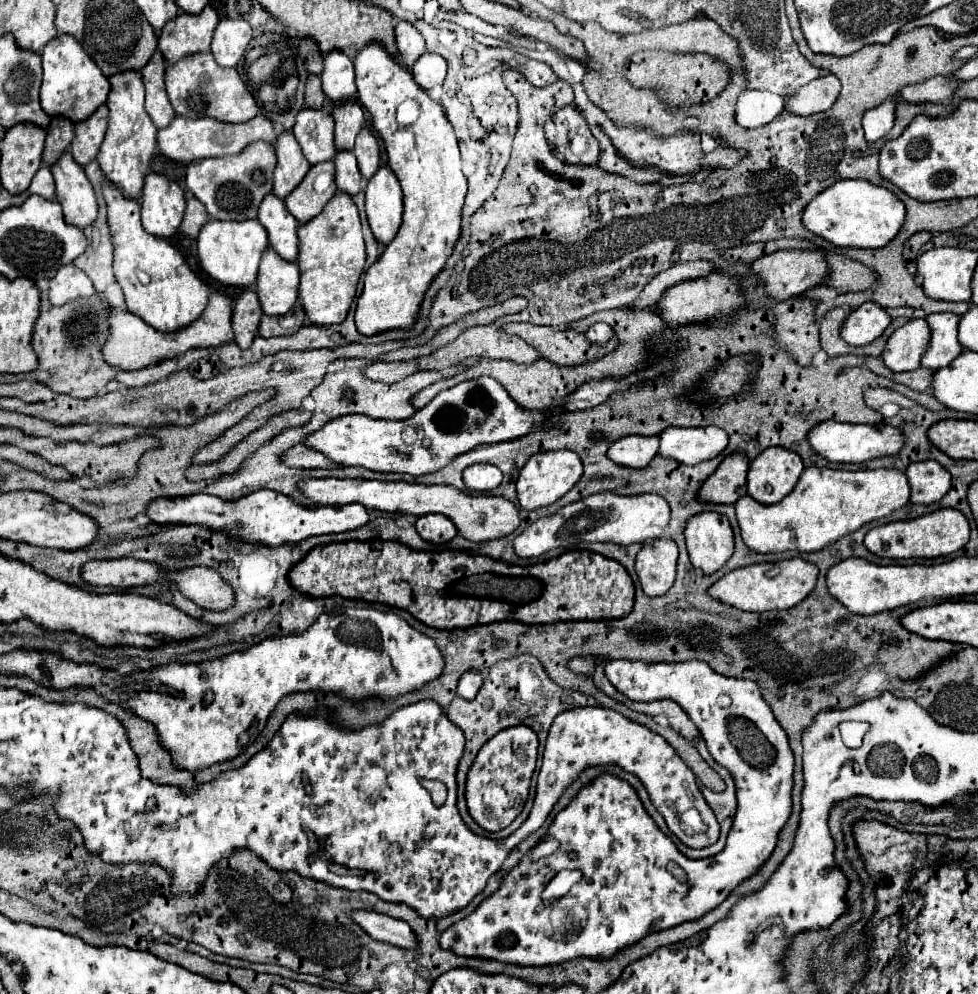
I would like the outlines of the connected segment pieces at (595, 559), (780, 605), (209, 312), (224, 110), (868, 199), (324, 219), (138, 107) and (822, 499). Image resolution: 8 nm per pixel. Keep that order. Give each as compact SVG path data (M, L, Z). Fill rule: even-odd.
M348 540L328 546L316 546L314 550L310 550L306 558L290 570L290 582L294 588L314 598L342 596L396 606L408 610L420 622L442 630L490 624L498 620L518 620L524 624L552 624L558 620L606 620L622 618L634 606L634 584L628 570L622 568L620 562L588 550L566 552L558 558L534 566L510 566L488 556L472 556L458 550L422 552L394 540Z
M798 558L782 560L778 562L780 574L770 578L768 570L772 568L772 562L760 562L760 564L750 564L744 568L738 568L724 578L720 578L708 592L712 598L726 602L738 610L746 612L766 612L766 610L788 610L796 604L800 604L816 586L818 580L818 568L816 564Z
M216 292L210 296L206 310L202 312L202 316L194 324L190 324L178 332L164 334L164 332L158 332L156 328L148 326L138 316L134 316L130 312L122 312L118 308L112 308L110 310L110 336L102 348L104 358L112 368L130 372L130 370L142 370L142 368L148 368L148 366L158 364L162 360L174 358L186 350L192 350L192 348L216 348L216 346L228 344L234 340L234 332L230 326L232 310L234 310L232 300L228 296Z
M198 52L178 60L176 64L170 64L166 68L166 90L176 114L184 118L208 116L220 122L238 124L254 118L260 112L254 96L248 92L238 70L218 66L210 52Z
M838 180L806 206L802 222L810 232L822 236L834 246L880 248L900 232L904 218L906 206L890 190L874 186L866 180Z
M336 194L328 206L314 220L302 224L298 228L300 238L300 300L304 312L314 326L330 326L342 324L348 316L352 300L356 296L358 280L364 272L366 250L360 228L358 208L348 198L348 194Z
M124 72L124 74L116 74L110 78L110 94L108 94L108 102L106 102L110 116L108 116L108 130L106 130L106 138L100 146L98 152L98 164L102 168L102 172L106 174L106 178L118 186L126 198L138 200L142 194L142 182L146 178L146 174L150 172L150 160L156 154L156 126L152 124L150 116L144 110L144 84L142 84L142 76L140 72Z
M806 468L794 486L792 494L774 506L762 506L748 494L736 502L736 518L742 530L742 540L748 548L760 554L780 554L786 550L816 552L830 542L858 530L860 526L884 518L906 506L910 500L910 484L902 470L832 470Z

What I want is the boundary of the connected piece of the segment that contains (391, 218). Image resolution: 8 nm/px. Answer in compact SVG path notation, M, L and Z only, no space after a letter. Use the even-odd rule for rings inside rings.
M380 168L366 186L366 216L374 238L386 246L402 224L402 190L390 168Z

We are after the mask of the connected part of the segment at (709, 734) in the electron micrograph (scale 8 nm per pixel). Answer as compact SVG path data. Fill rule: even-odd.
M608 660L606 664L606 678L612 686L622 692L630 700L674 700L678 702L692 722L702 732L706 746L714 760L728 768L736 782L736 796L738 796L738 810L734 816L732 830L728 834L728 842L720 854L706 860L692 860L680 854L676 844L670 836L666 836L652 816L644 810L638 794L634 788L614 776L614 774L600 774L586 786L578 790L578 794L570 800L570 804L560 810L554 822L548 828L548 836L554 836L560 846L558 852L538 862L530 862L524 858L518 862L502 880L500 888L490 894L470 916L456 922L440 936L440 946L450 950L458 956L472 956L472 958L486 958L498 960L504 964L518 964L518 966L550 966L568 962L572 958L592 958L592 960L608 960L614 958L620 950L640 942L644 936L660 930L674 928L684 922L692 922L714 910L728 898L728 894L750 874L756 874L766 858L774 852L778 842L780 830L788 822L792 814L792 772L794 772L794 754L788 746L788 736L778 724L776 716L772 714L770 706L762 698L760 688L752 680L742 678L726 678L714 672L702 660L690 662L676 662L676 664L646 664L646 662L630 662L630 660ZM674 864L678 864L684 872L684 880L680 882L674 876ZM564 868L582 868L584 876L572 890L574 910L570 910L570 918L562 920L562 928L570 928L570 932L556 936L550 918L538 916L540 906L540 892L546 886L550 872L560 872ZM578 908L586 910L586 918L578 916Z

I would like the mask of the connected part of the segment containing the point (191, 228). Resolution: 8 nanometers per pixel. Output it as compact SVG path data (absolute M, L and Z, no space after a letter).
M188 198L188 206L186 206L186 214L184 214L180 230L184 234L188 234L190 238L196 238L200 234L200 228L208 220L210 220L210 216L206 214L206 208L202 206L202 202L198 202L196 198Z

